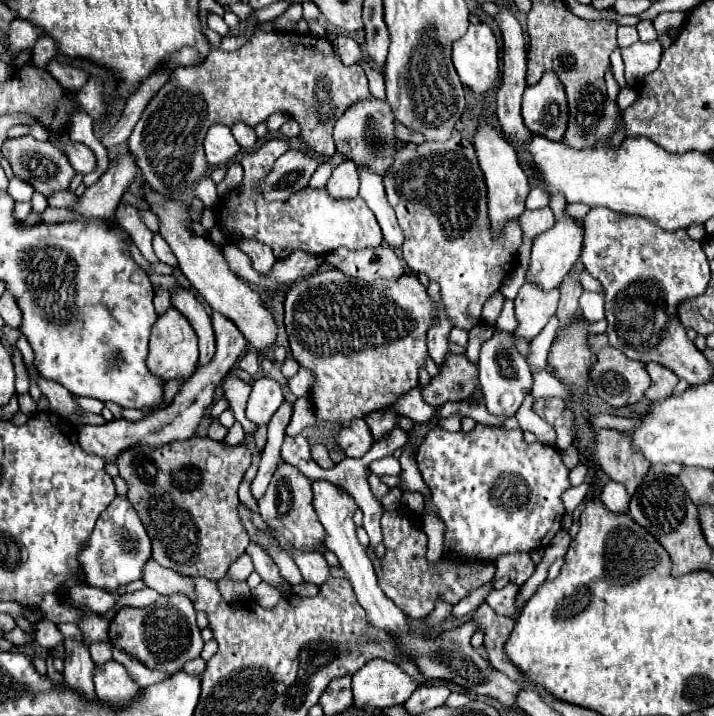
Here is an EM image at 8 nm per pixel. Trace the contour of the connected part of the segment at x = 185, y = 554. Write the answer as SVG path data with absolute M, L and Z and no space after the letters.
M208 437L174 441L158 449L136 445L124 451L116 465L128 483L128 499L152 539L152 557L162 567L218 581L250 545L238 513L238 485L250 467L250 451L244 445L230 447Z

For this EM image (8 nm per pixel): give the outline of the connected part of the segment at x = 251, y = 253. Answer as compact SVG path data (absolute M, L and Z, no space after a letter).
M240 239L240 241L234 241L250 259L252 259L252 267L260 273L260 275L268 275L268 271L272 271L276 259L270 251L268 245L264 243L256 243L252 239Z

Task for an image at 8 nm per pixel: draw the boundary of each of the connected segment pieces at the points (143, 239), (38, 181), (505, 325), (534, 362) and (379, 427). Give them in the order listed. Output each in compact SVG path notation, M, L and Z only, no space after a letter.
M120 207L116 211L116 219L118 219L120 227L132 237L132 241L136 241L136 247L140 249L140 253L148 259L148 262L155 263L158 261L152 246L154 234L144 225L138 209L134 209L134 207Z
M30 135L18 137L18 139L6 139L2 145L2 155L10 161L14 175L26 179L36 191L50 197L58 191L66 191L70 187L70 181L76 177L76 169L70 167L68 157L60 147L56 147L50 141L36 141Z
M510 299L504 301L504 307L502 307L502 313L496 321L496 327L500 329L506 329L506 331L514 331L516 329L516 317L514 317L514 303Z
M552 315L550 323L548 323L550 329L544 329L536 339L530 341L530 351L528 351L528 363L530 363L530 371L536 373L540 369L546 369L546 355L548 355L548 349L550 349L550 343L556 335L556 329L558 329L558 317Z
M374 411L372 415L366 415L364 421L368 423L372 437L378 441L384 437L384 433L388 433L394 425L396 425L396 413L392 411Z

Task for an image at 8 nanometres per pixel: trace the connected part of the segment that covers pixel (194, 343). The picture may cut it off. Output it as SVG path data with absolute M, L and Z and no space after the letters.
M170 307L166 313L158 315L154 327L152 327L152 335L150 335L150 355L148 355L148 369L158 375L160 379L168 381L168 379L188 379L198 363L198 339L196 333L192 329L192 325L188 323L188 319L176 311L174 307Z

